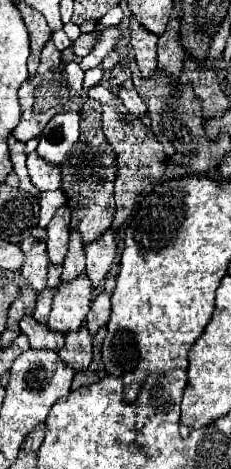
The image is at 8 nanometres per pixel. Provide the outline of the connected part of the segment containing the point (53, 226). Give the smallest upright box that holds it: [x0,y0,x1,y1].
[46,204,70,264]

